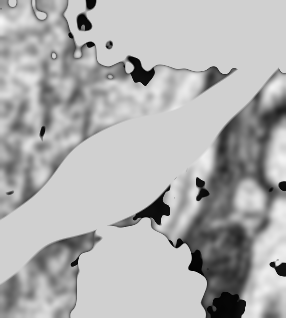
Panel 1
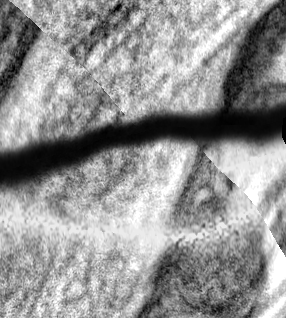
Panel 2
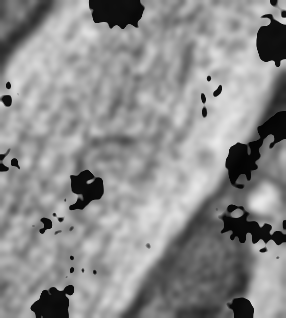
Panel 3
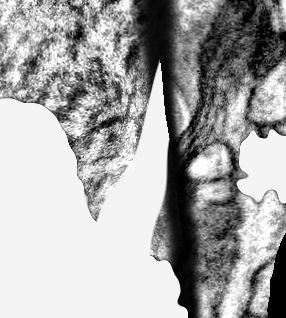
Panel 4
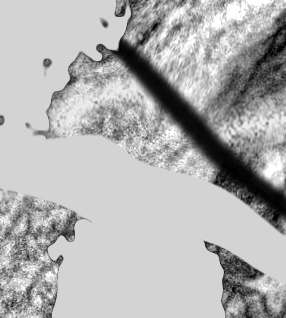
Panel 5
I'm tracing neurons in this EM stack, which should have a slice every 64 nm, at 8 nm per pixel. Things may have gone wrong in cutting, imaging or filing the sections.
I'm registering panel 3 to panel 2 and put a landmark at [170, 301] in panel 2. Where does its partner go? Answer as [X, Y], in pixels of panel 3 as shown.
[147, 311]

